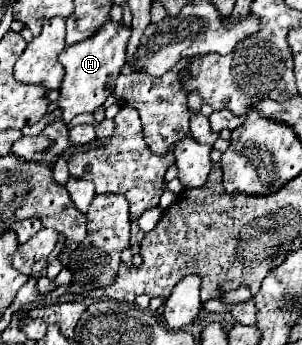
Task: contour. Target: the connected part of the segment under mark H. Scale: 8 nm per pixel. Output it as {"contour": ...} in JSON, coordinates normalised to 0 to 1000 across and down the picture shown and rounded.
{"contour":[[[351,64],[305,110],[219,133],[199,157],[199,180],[219,197],[219,220],[199,249],[192,313],[205,319],[205,348],[225,359],[245,336],[278,325],[311,325],[351,284],[377,267],[384,226],[417,186],[417,133],[430,116],[430,81],[384,64]]]}

